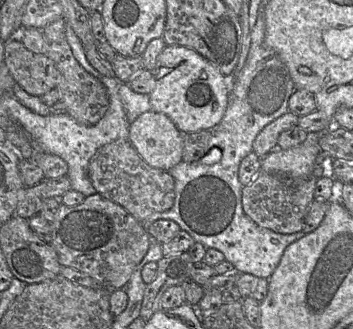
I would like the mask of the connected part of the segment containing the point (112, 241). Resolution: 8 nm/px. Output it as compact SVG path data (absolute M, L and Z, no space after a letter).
M95 193L86 196L82 203L75 206L67 206L60 202L52 222L50 244L55 249L61 266L83 272L99 281L106 289L115 290L125 288L133 271L145 257L150 245L150 235L146 231L146 226L138 222L122 206Z

